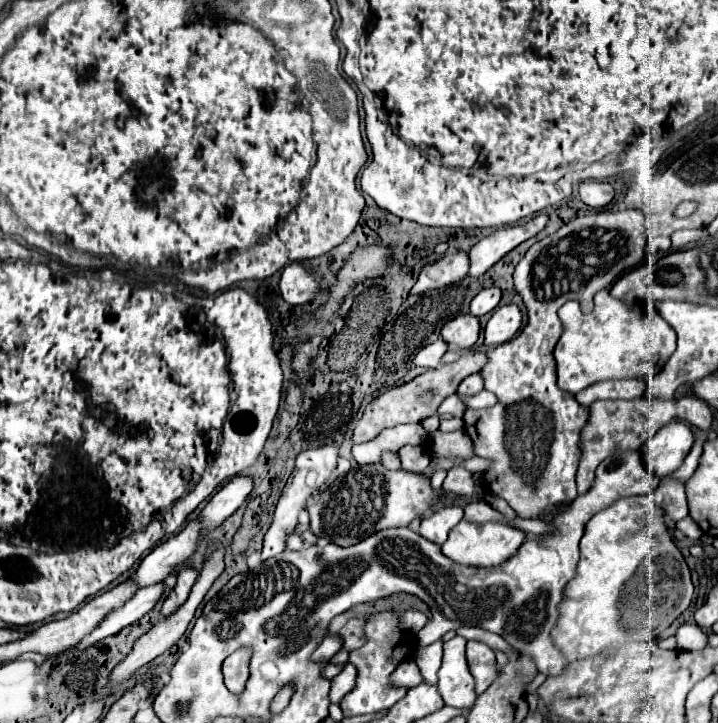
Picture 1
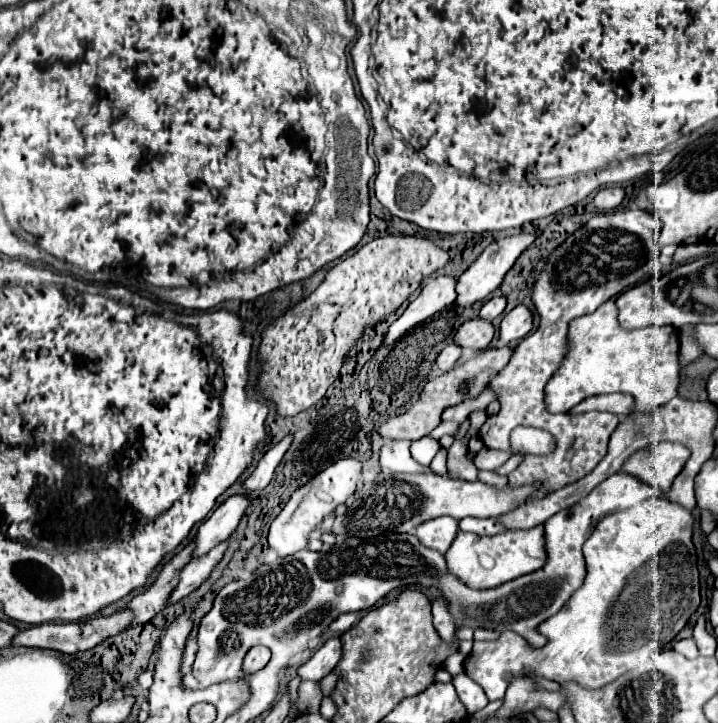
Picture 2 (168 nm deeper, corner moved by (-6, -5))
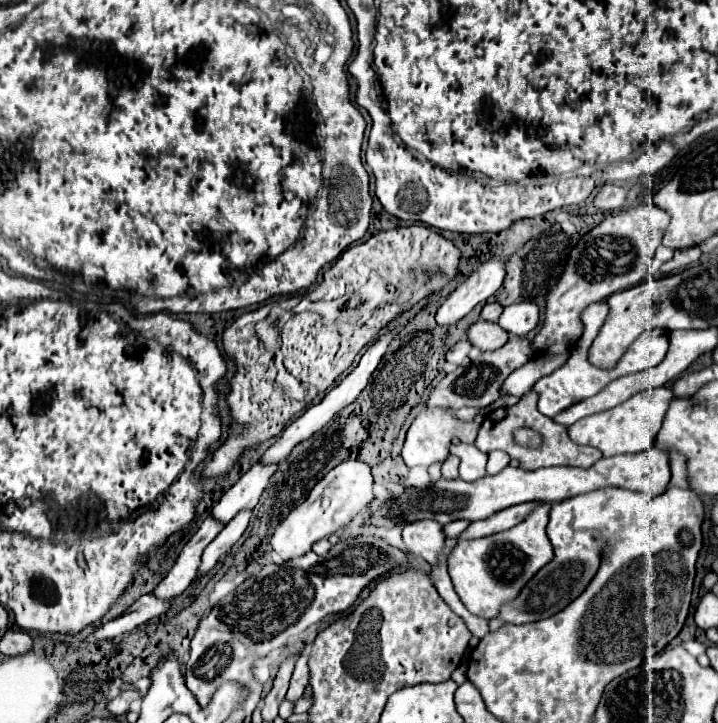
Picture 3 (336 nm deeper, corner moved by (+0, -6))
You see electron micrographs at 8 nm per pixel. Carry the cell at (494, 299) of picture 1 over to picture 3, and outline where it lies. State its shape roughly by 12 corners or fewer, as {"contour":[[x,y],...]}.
{"contour":[[486,303],[484,321],[498,321],[502,315],[500,303]]}

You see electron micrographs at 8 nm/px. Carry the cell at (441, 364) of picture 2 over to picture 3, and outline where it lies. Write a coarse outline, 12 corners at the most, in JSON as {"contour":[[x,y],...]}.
{"contour":[[462,339],[452,347],[450,357],[462,361],[468,357],[472,343]]}

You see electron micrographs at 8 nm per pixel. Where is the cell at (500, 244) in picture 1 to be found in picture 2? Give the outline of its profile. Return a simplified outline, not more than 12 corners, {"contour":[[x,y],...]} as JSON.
{"contour":[[534,240],[492,242],[458,278],[456,302],[470,306],[500,286]]}

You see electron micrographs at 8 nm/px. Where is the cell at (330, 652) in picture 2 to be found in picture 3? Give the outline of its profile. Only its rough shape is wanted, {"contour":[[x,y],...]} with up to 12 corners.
{"contour":[[300,655],[292,673],[288,701],[298,701],[308,685],[308,655]]}

